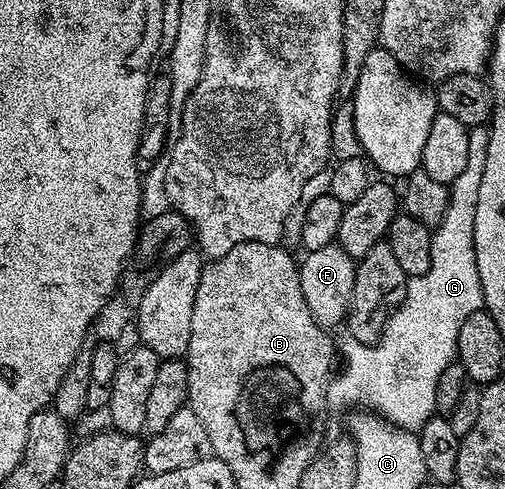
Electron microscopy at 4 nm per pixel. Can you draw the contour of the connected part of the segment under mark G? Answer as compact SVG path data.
M476 126L469 128L469 137L467 138L467 167L459 173L459 178L455 178L453 183L449 185L449 201L447 202L447 214L443 214L443 222L439 222L439 226L432 229L433 241L431 242L431 266L427 270L427 274L422 276L412 277L406 283L405 295L401 301L399 307L392 309L391 315L388 320L385 321L382 330L381 337L377 340L376 344L357 344L355 347L354 341L349 338L345 338L345 341L340 341L339 352L345 356L349 356L353 352L353 357L346 362L345 365L340 368L339 371L332 377L329 385L329 395L335 401L338 400L343 407L352 409L356 406L361 410L368 410L370 412L376 412L377 415L382 416L384 420L389 420L395 426L405 428L411 433L416 433L427 421L429 421L437 412L435 406L435 385L439 382L439 374L443 374L443 370L447 370L449 364L454 363L457 355L456 339L459 338L459 328L463 325L471 314L482 311L485 306L485 299L483 298L483 290L481 289L481 279L479 278L479 266L475 262L475 205L479 203L479 182L483 182L483 166L487 166L487 142L489 141L489 130L485 126Z

